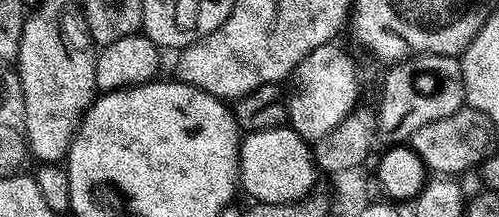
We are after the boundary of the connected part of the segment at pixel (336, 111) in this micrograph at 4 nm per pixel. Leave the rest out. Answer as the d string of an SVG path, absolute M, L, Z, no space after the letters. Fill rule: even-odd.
M330 45L317 48L301 60L290 79L286 95L287 122L308 144L314 144L325 132L337 128L345 116L356 109L359 98L359 70L353 59Z

